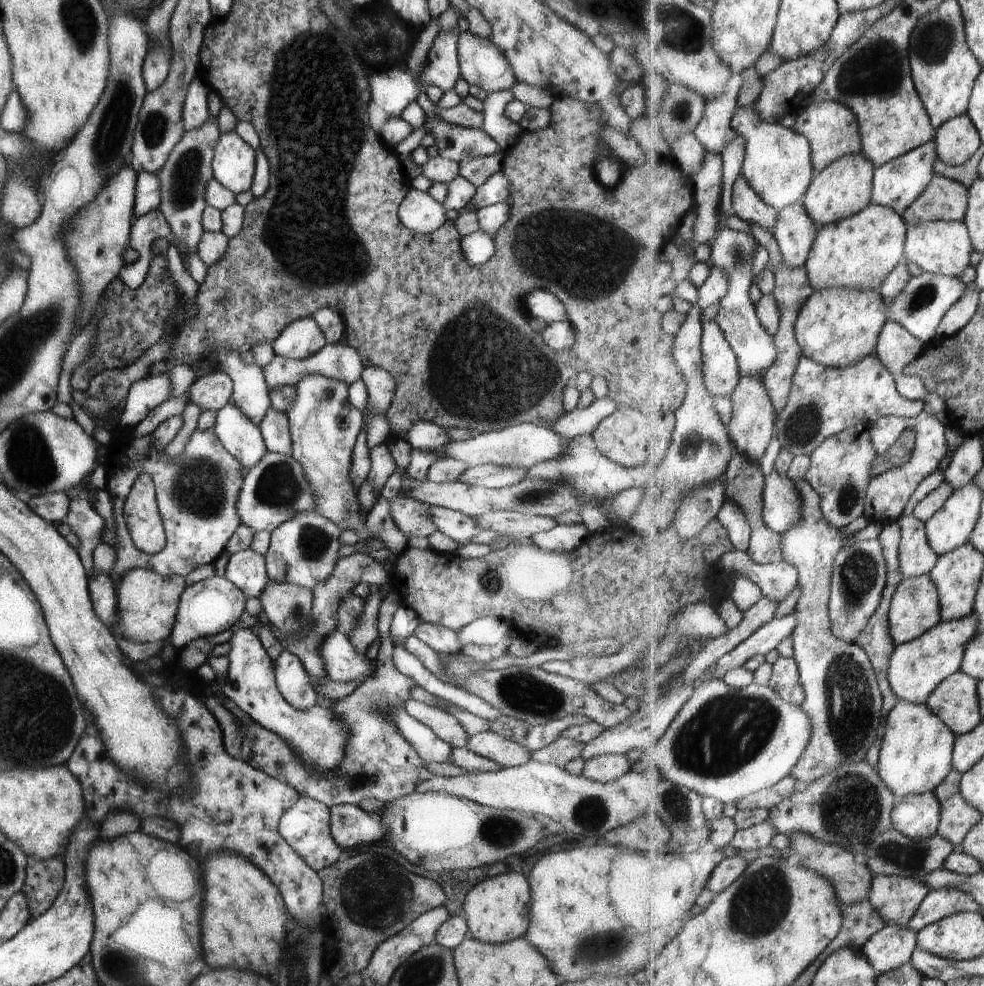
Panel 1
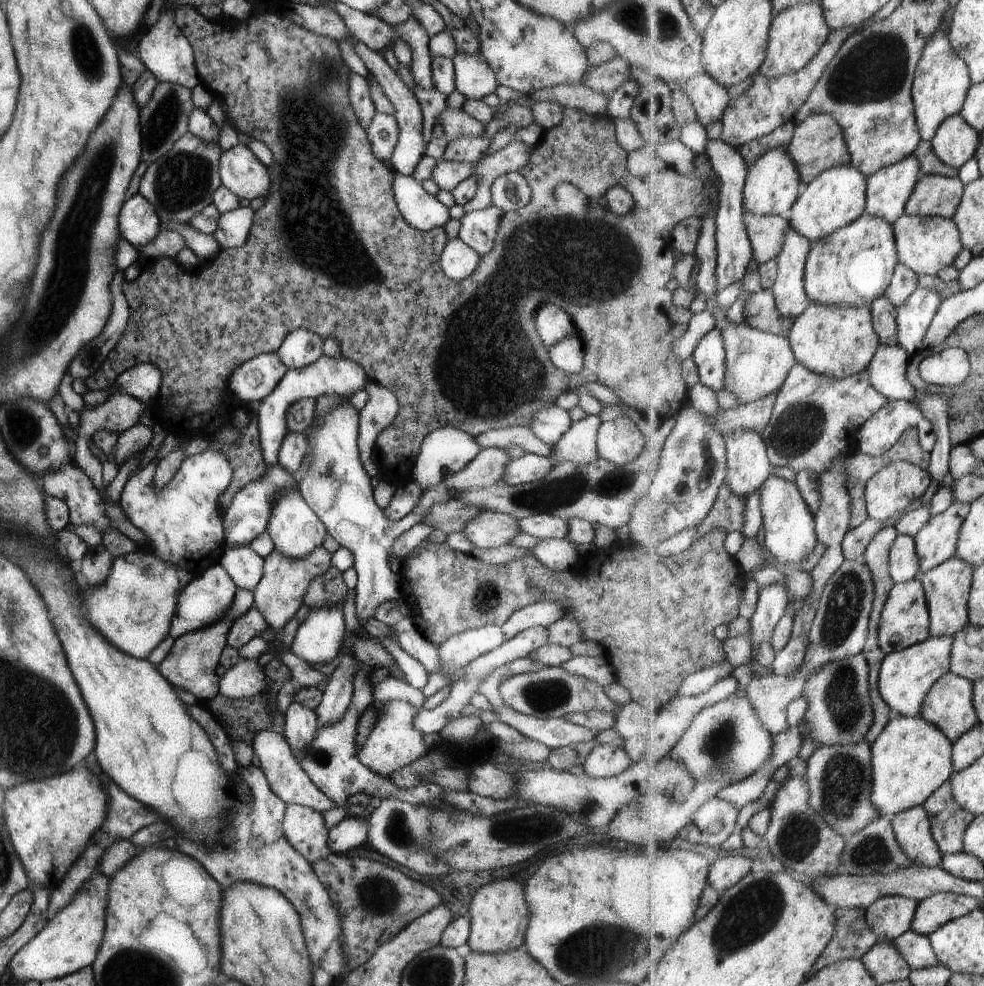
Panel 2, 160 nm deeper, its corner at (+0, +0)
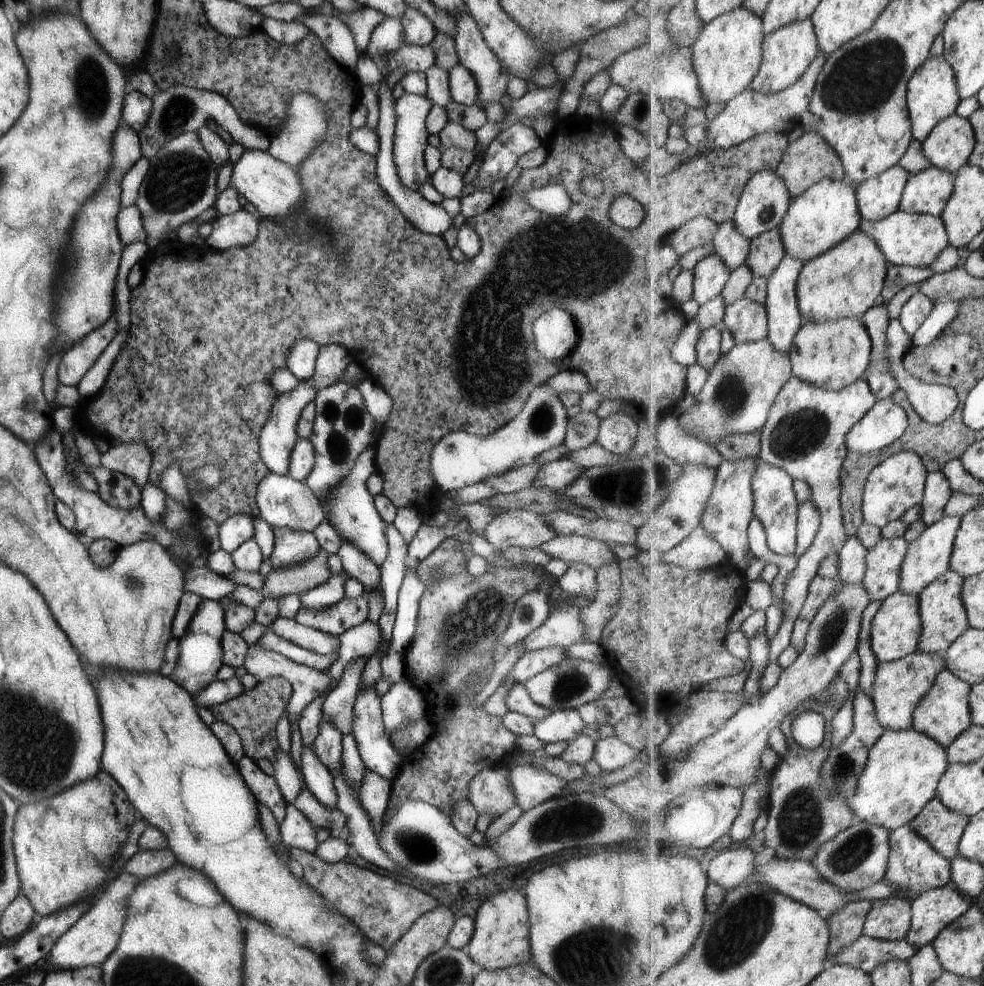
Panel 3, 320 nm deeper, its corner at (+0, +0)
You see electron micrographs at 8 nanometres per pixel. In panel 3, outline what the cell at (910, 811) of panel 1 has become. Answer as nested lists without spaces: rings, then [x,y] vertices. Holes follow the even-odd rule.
[[[910,824],[890,833],[891,852],[884,880],[894,885],[901,898],[913,900],[939,887],[952,885],[952,862],[940,855]]]

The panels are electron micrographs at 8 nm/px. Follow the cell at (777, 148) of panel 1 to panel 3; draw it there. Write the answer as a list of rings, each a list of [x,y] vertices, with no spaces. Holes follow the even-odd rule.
[[[761,171],[758,172],[751,180],[748,180],[748,186],[745,187],[744,194],[740,198],[740,203],[736,208],[732,220],[737,230],[750,241],[764,232],[772,231],[781,226],[783,219],[788,215],[792,196],[786,187],[785,181],[777,172]]]

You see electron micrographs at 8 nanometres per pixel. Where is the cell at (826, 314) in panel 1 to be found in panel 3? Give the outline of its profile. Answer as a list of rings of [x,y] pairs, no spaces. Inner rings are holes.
[[[862,317],[824,323],[807,321],[797,333],[789,355],[795,377],[828,391],[842,391],[859,379],[865,378],[871,364],[873,342]]]

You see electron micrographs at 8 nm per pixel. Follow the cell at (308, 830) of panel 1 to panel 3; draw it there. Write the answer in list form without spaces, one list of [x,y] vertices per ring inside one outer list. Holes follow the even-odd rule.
[[[286,803],[283,820],[278,824],[281,840],[287,846],[313,853],[317,846],[316,828],[292,803]]]

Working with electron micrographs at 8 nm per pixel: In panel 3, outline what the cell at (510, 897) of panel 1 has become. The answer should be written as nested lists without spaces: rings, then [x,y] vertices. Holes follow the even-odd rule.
[[[507,888],[496,892],[479,905],[474,916],[471,940],[465,946],[465,953],[473,962],[485,970],[497,970],[511,964],[527,962],[529,954],[528,912],[525,897],[518,890]]]

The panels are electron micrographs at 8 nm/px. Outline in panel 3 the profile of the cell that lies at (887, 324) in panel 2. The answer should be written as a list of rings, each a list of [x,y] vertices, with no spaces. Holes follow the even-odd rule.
[[[889,265],[889,272],[885,278],[885,288],[883,288],[880,303],[888,306],[891,300],[907,288],[907,286],[921,284],[934,276],[935,272],[931,268],[921,269],[915,267]]]

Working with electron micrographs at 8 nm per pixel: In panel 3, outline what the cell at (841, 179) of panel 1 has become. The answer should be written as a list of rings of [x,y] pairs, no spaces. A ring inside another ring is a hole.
[[[823,179],[805,191],[799,199],[793,199],[788,215],[779,227],[786,254],[805,264],[831,251],[859,231],[863,216],[856,190],[857,186],[848,179]]]

